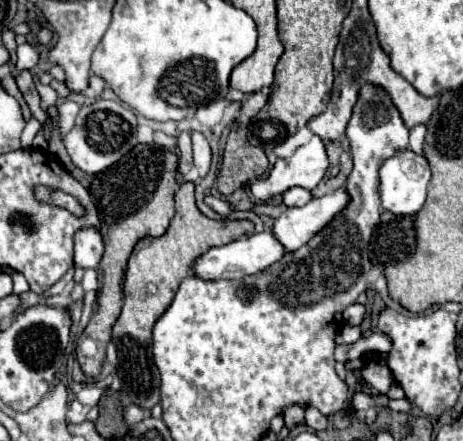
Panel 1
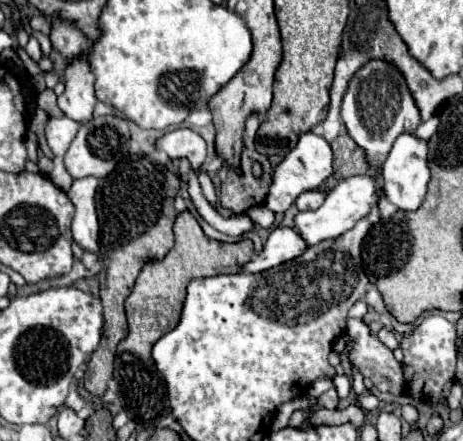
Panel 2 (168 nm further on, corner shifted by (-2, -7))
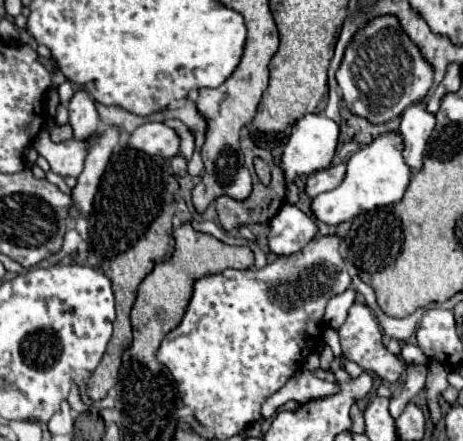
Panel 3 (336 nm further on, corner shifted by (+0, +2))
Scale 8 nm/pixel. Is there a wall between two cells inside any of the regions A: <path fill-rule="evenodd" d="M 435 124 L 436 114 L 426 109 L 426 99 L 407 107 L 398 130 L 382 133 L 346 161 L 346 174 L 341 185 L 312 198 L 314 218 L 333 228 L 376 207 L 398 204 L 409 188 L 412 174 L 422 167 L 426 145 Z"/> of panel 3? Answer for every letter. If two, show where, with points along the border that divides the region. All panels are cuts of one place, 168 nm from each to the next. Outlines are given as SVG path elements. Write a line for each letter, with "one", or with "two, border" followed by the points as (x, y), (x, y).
A: two, border (398, 129), (403, 143), (402, 156), (412, 173)

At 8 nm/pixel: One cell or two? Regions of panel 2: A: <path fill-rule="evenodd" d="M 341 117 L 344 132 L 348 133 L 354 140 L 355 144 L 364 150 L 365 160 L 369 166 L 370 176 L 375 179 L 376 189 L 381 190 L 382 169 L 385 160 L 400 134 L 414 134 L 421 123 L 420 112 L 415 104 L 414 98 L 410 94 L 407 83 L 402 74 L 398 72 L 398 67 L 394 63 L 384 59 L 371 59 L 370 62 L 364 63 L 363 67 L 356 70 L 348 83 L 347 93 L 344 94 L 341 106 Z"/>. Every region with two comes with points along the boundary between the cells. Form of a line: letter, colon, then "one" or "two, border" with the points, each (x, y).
A: one

